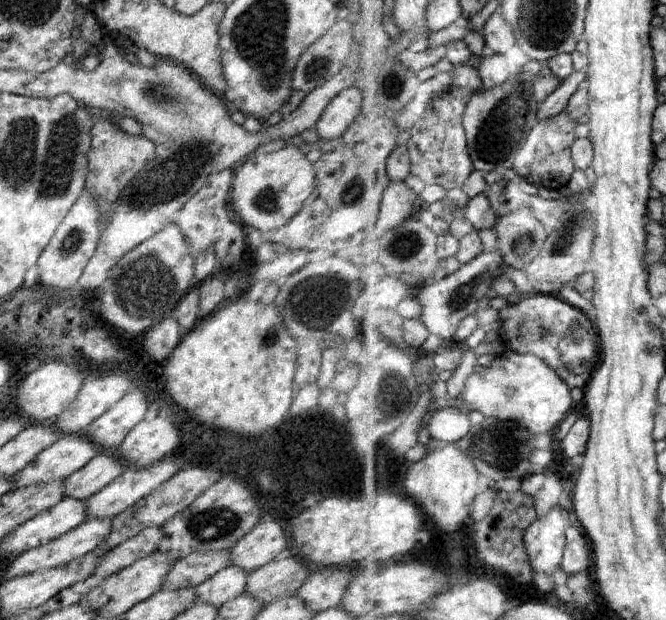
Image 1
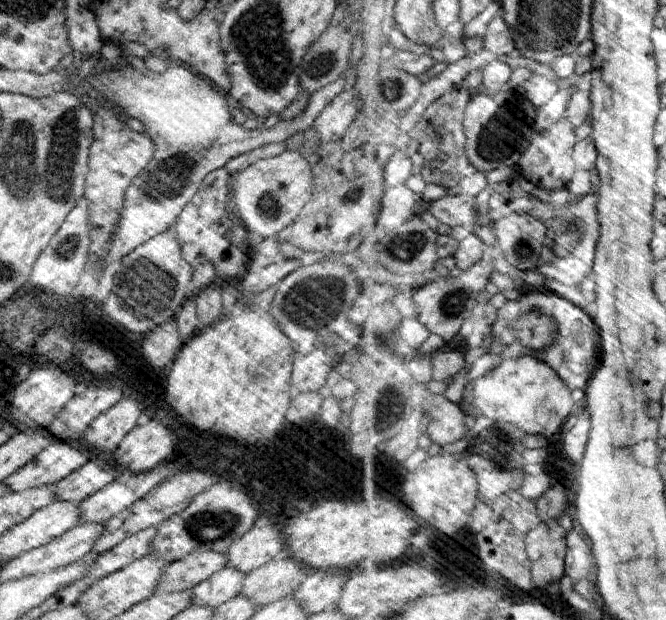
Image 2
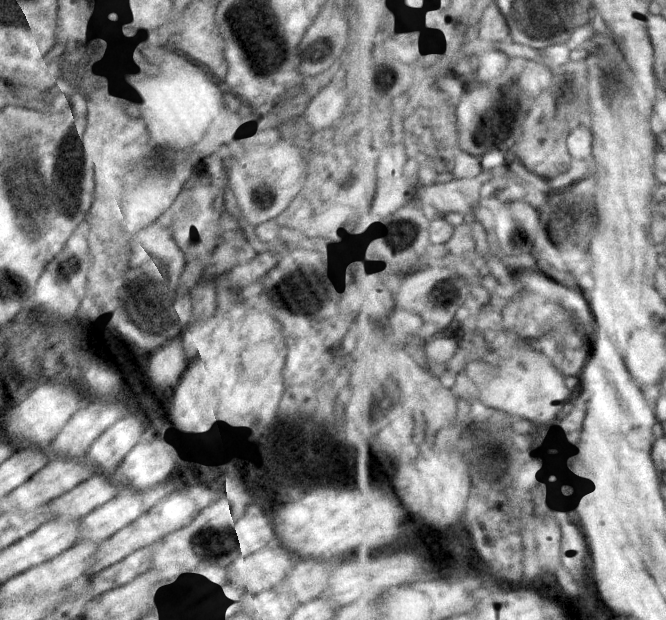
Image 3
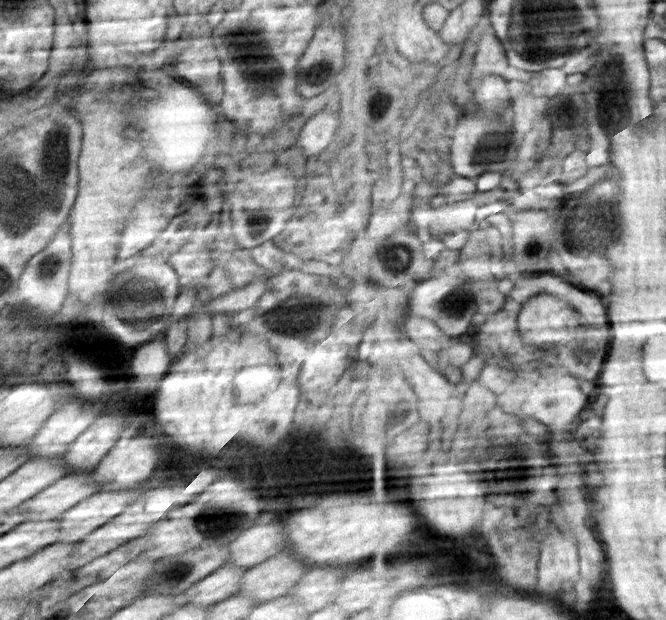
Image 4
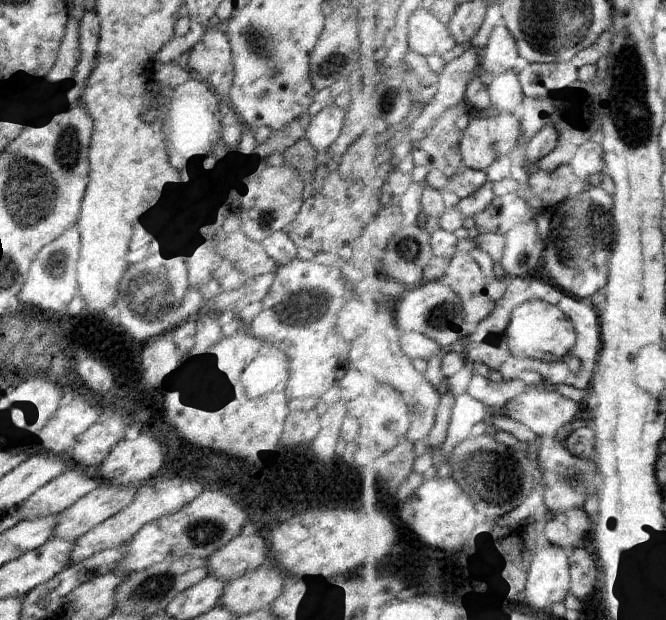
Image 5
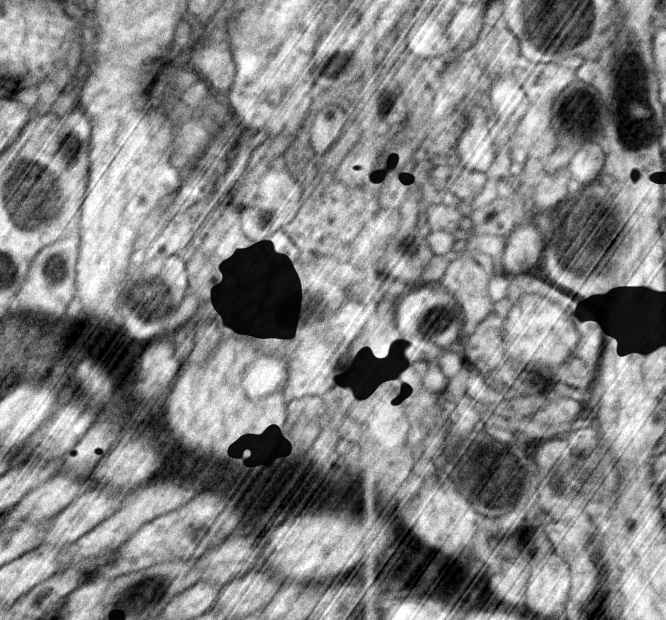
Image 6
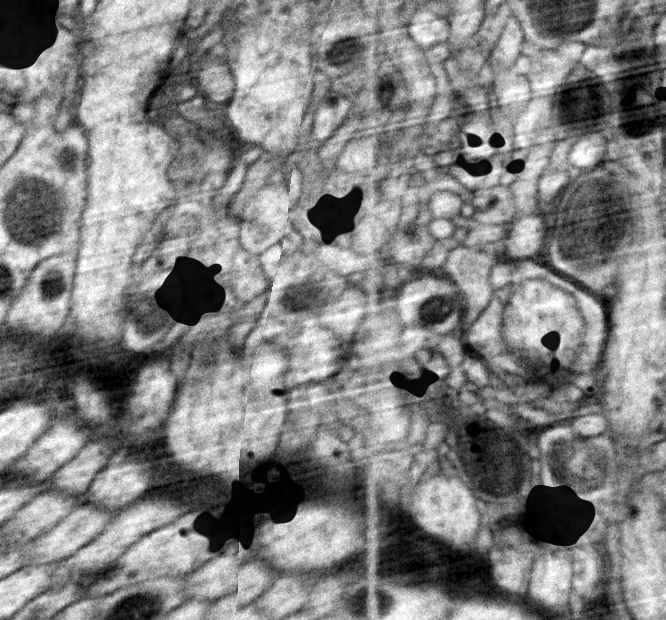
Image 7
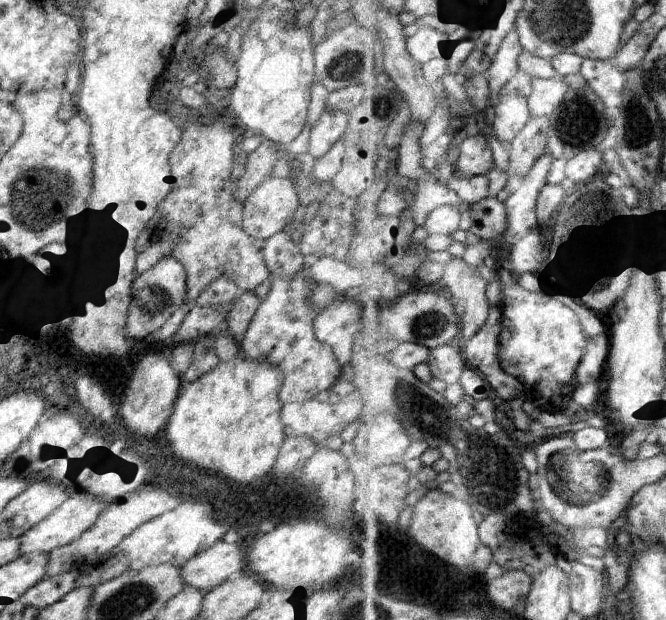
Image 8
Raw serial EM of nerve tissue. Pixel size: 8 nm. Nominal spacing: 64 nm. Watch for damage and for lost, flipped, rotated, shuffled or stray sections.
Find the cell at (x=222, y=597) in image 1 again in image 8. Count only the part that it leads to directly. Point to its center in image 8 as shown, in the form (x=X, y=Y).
(x=185, y=607)

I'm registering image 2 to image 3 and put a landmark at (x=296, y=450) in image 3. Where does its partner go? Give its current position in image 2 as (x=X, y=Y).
(x=302, y=464)

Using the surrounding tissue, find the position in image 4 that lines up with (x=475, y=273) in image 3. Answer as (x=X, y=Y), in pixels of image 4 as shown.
(x=491, y=278)

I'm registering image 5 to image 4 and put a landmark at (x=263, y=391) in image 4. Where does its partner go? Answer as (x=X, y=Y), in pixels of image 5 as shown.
(x=273, y=382)

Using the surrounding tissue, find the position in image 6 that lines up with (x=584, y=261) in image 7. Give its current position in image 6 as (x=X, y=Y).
(x=582, y=274)

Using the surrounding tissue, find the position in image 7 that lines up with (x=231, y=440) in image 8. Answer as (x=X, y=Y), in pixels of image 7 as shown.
(x=229, y=453)

